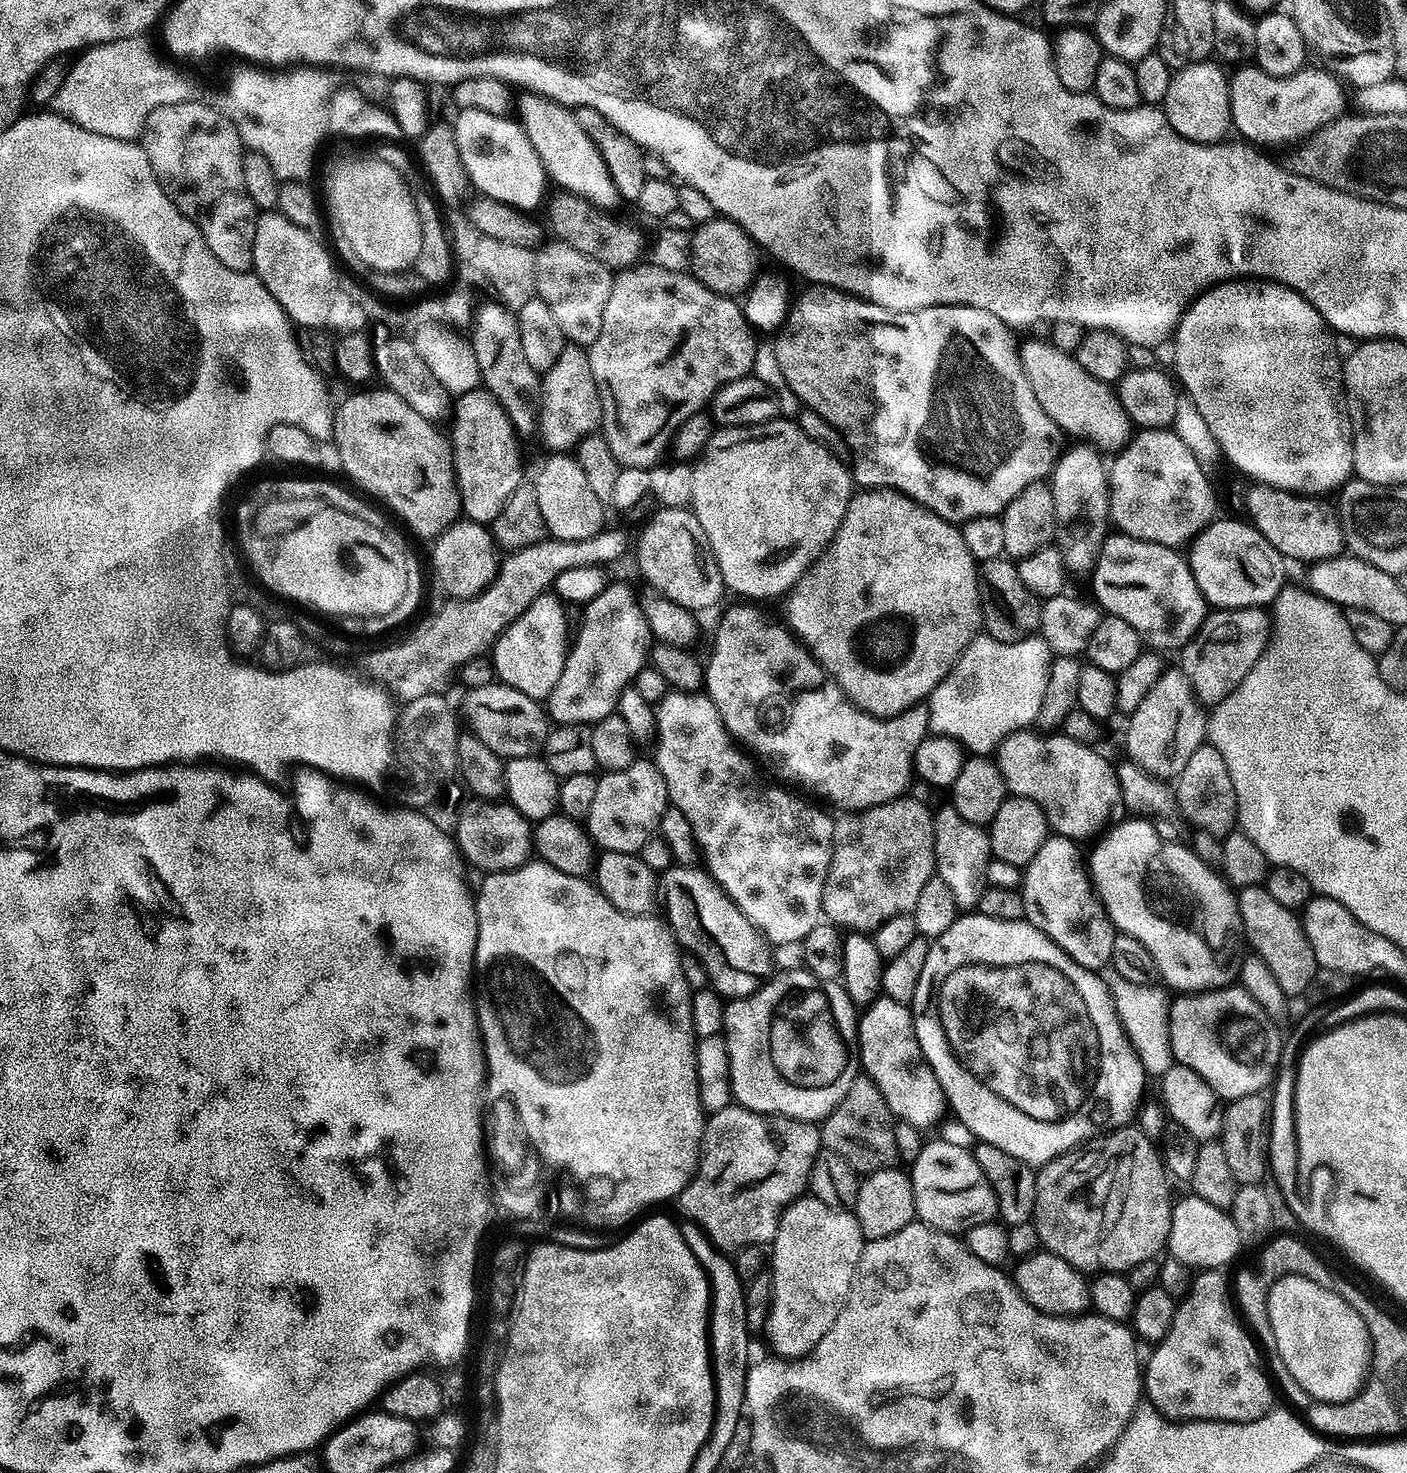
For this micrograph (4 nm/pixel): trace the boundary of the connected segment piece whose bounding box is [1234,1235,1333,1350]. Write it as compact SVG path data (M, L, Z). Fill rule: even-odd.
M1273 1235L1259 1249L1262 1253L1262 1260L1257 1260L1260 1268L1255 1268L1251 1263L1242 1266L1242 1274L1234 1274L1234 1304L1242 1317L1243 1323L1250 1329L1251 1335L1258 1341L1261 1349L1267 1350L1273 1347L1272 1327L1270 1326L1270 1314L1268 1313L1268 1295L1274 1282L1284 1276L1301 1276L1318 1282L1318 1286L1328 1285L1328 1276L1333 1272L1329 1265L1324 1265L1302 1241L1296 1236Z

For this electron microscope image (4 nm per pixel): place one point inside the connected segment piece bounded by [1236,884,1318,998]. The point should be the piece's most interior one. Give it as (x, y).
(1276, 933)

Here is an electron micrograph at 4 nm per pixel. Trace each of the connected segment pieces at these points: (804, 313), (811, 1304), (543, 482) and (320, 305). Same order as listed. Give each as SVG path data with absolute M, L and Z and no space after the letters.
M816 286L811 290L813 292L806 293L797 306L795 303L790 312L790 327L783 333L785 336L780 341L775 341L778 363L790 390L797 396L801 405L822 414L822 418L826 418L830 426L837 428L844 441L848 443L850 471L853 481L861 489L900 492L924 508L929 508L944 520L950 520L960 526L969 520L1000 516L1007 504L1018 498L1018 494L1022 494L1022 490L1030 486L1030 482L1043 480L1051 473L1056 465L1056 457L1062 451L1062 433L1060 427L1050 418L1050 414L1042 410L1034 386L1030 384L1030 378L1026 378L1026 370L1020 361L1018 340L1012 337L1014 332L1009 325L994 318L994 314L986 310L961 304L899 312L886 306L872 304L869 300L861 300L859 296L839 292L837 288Z
M805 1194L785 1208L780 1215L776 1237L770 1245L770 1272L772 1268L772 1296L764 1317L764 1336L780 1358L803 1358L822 1338L826 1330L838 1322L838 1314L848 1301L852 1284L856 1281L858 1262L866 1241L852 1212L843 1212L826 1206L818 1197Z
M552 454L549 460L540 468L540 473L536 476L534 487L538 498L538 510L542 510L542 518L548 527L548 536L557 540L585 540L594 538L604 527L605 501L600 500L590 490L590 485L586 482L586 474L582 474L582 466L578 466L575 455L572 454Z
M261 211L256 217L252 247L254 274L270 290L293 325L322 328L333 334L356 332L356 324L364 316L348 304L348 296L341 295L338 287L341 277L332 265L332 256L316 239L313 233L302 230L302 226L294 226L280 211Z

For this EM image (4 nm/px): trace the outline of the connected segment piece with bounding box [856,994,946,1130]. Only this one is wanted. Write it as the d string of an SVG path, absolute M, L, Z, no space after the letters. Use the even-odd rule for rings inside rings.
M883 994L877 996L859 1013L856 1047L863 1075L869 1076L874 1086L882 1090L882 1098L886 1098L886 1106L896 1120L905 1120L921 1130L939 1122L940 1115L946 1112L944 1093L918 1046L909 1005L894 1002Z

